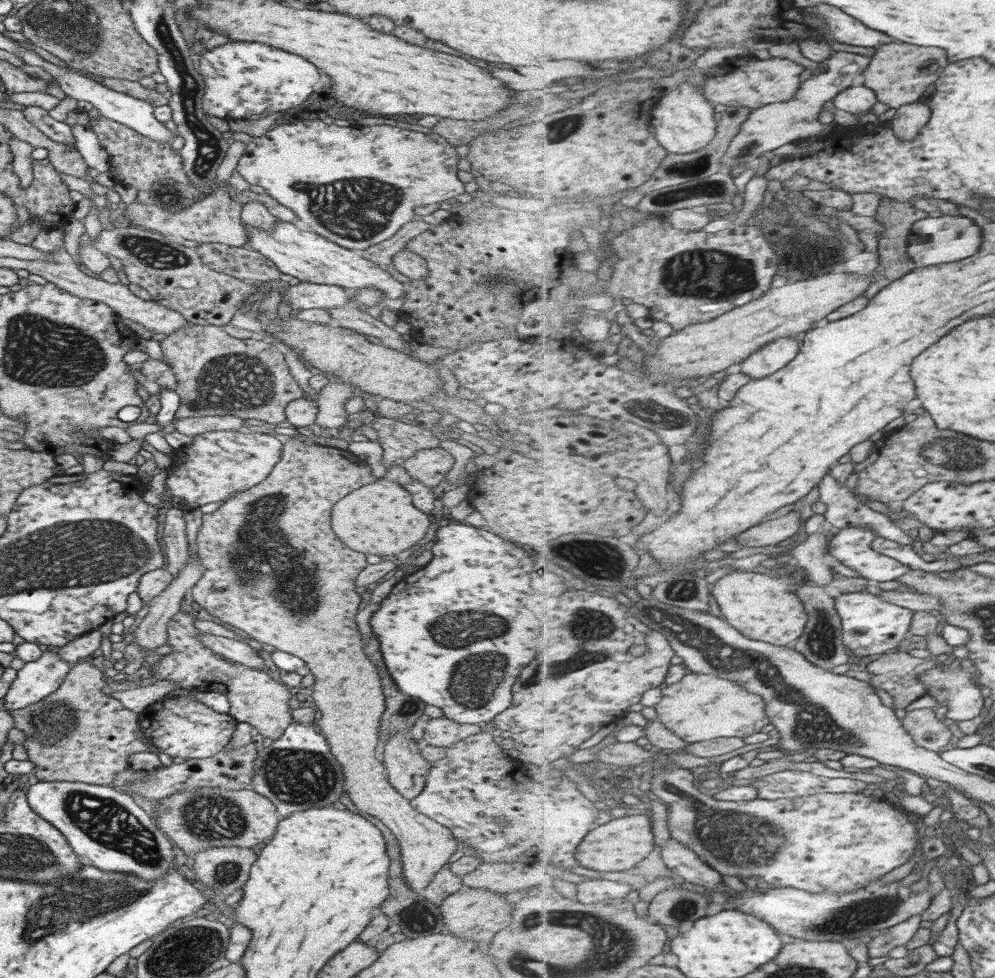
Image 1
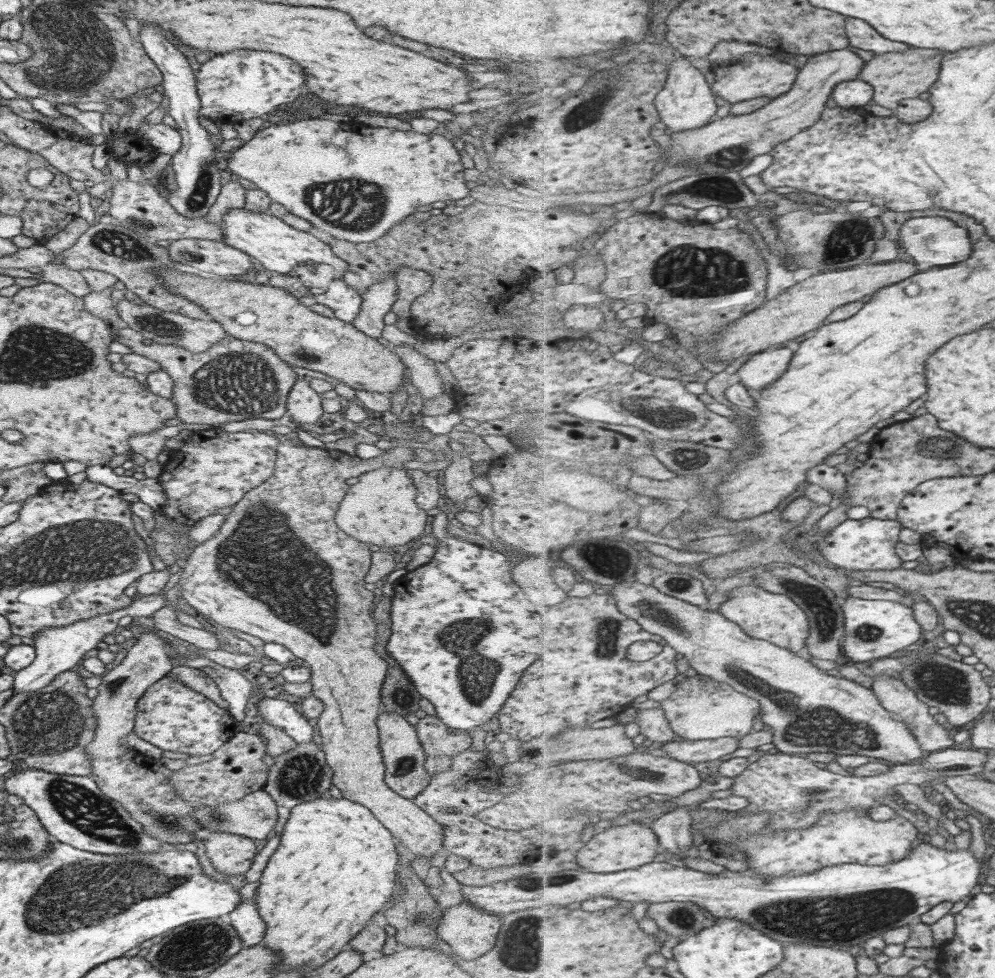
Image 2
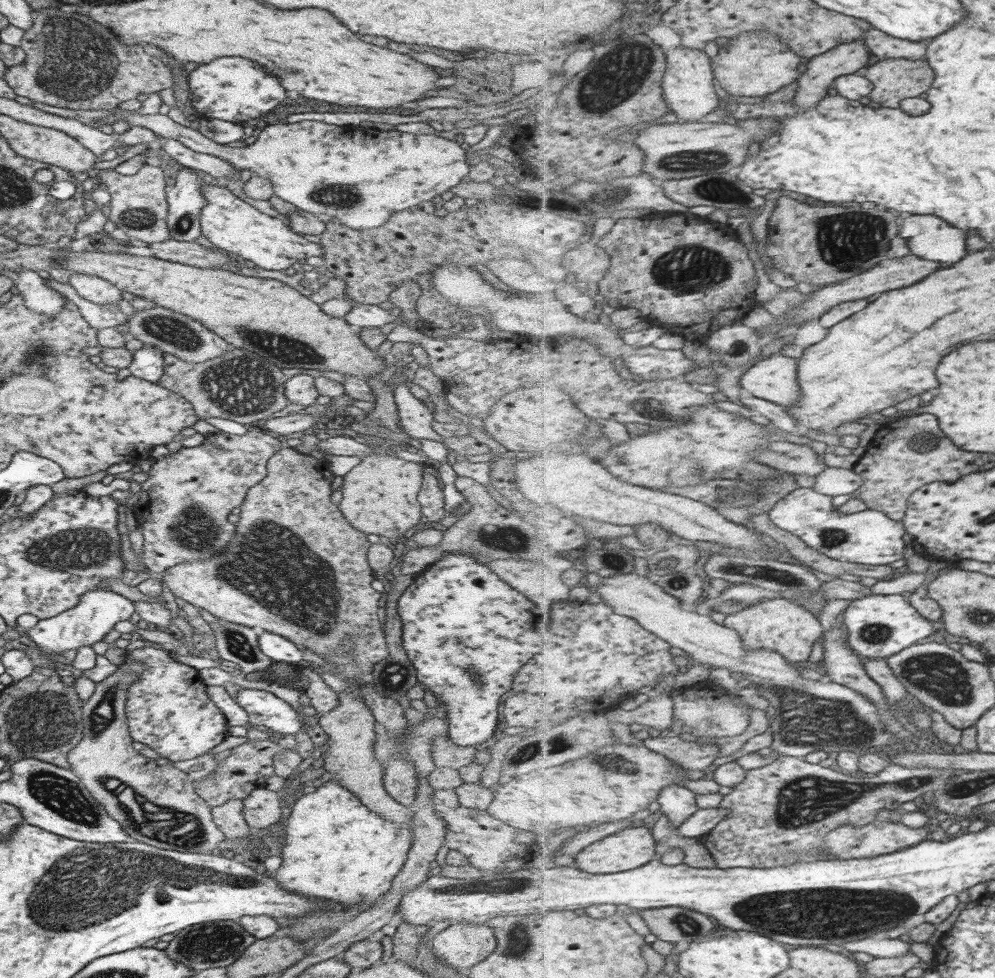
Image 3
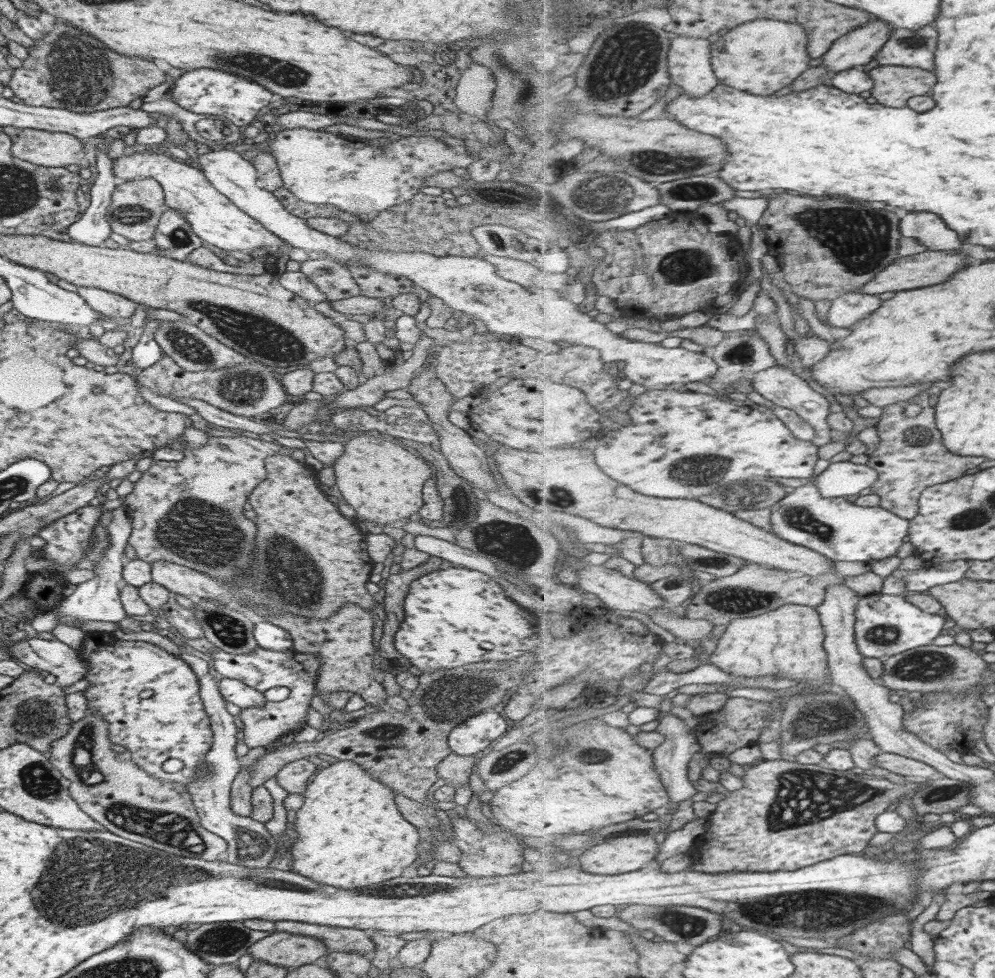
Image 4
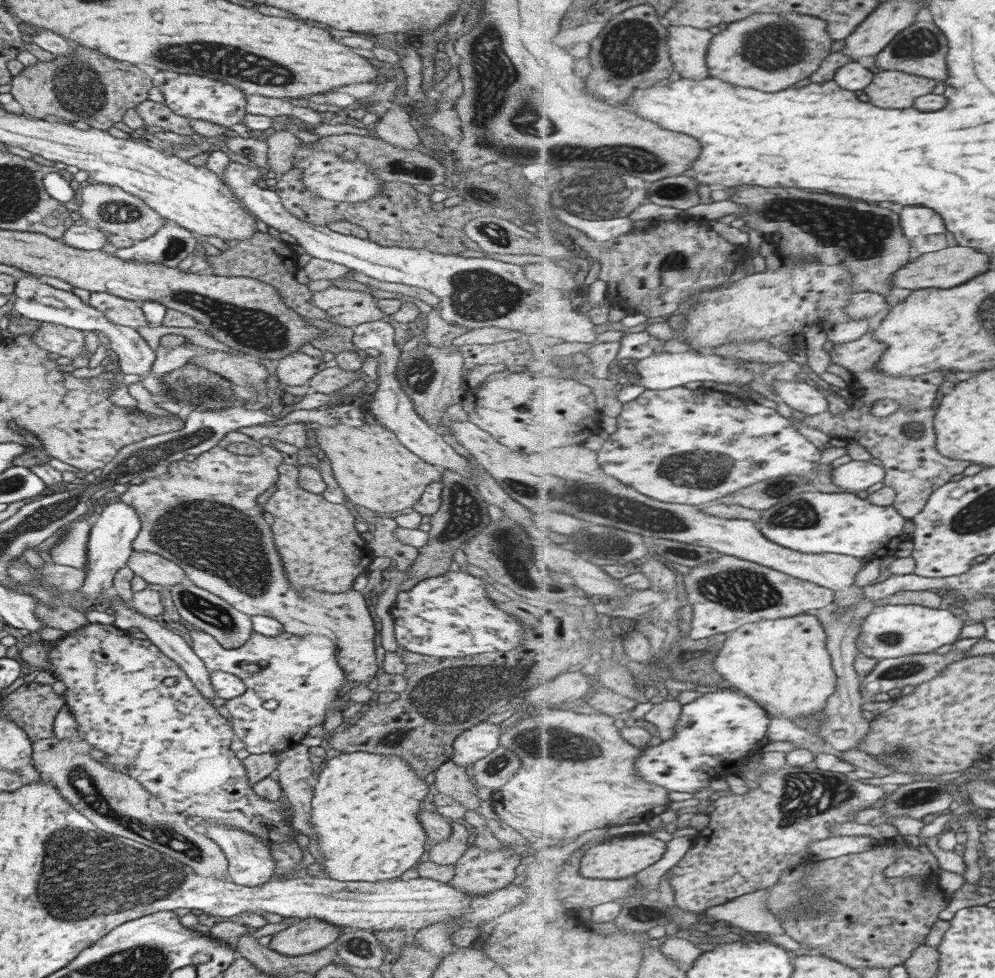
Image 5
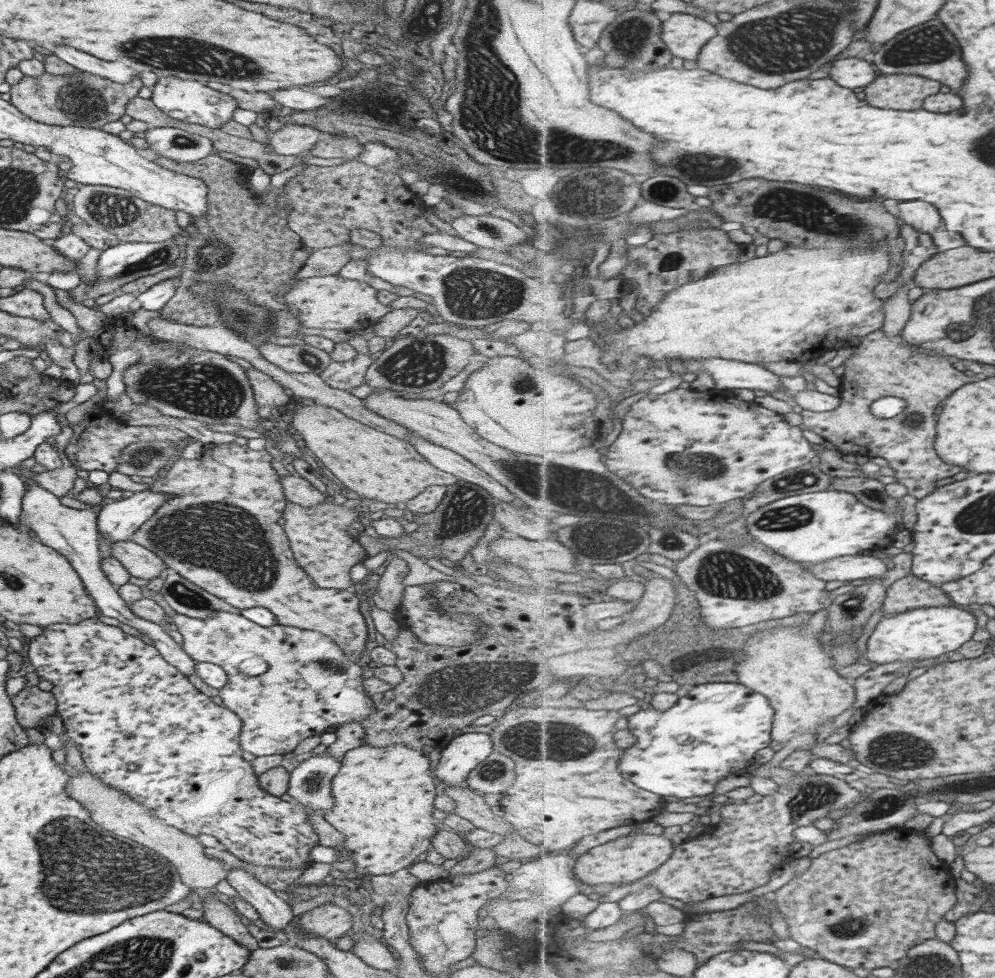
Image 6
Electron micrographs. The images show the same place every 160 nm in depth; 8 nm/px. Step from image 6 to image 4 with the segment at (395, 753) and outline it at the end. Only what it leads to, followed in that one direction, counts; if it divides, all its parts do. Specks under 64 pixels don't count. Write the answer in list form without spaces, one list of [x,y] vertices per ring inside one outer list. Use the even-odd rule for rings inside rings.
[[[338,760],[326,767],[320,766],[303,794],[303,805],[295,811],[294,844],[288,846],[286,851],[292,873],[337,890],[361,890],[401,877],[403,868],[413,864],[417,858],[417,829],[399,816],[393,790],[362,766],[346,760]]]

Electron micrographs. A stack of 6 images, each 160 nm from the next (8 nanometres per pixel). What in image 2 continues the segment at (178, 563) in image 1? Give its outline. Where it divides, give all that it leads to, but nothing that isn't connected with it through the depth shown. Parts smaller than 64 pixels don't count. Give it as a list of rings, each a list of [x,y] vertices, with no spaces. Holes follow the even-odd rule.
[[[164,593],[134,598],[126,606],[115,609],[109,614],[103,616],[95,616],[95,618],[87,618],[87,620],[79,620],[67,626],[51,627],[36,632],[32,638],[32,647],[34,648],[34,659],[29,666],[23,667],[16,673],[13,672],[12,690],[13,693],[33,692],[42,689],[51,682],[51,679],[59,673],[69,671],[74,664],[78,664],[79,660],[84,656],[94,653],[95,644],[103,640],[103,636],[111,634],[120,618],[129,617],[151,617],[153,612],[159,610],[164,604]]]

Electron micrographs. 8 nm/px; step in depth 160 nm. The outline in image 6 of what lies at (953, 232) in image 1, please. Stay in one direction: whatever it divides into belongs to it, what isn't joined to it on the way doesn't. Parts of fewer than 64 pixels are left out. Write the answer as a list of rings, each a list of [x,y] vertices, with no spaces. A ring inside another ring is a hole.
[[[899,202],[896,213],[906,224],[919,232],[933,234],[943,222],[939,210],[927,202]],[[901,204],[901,206],[899,206]]]

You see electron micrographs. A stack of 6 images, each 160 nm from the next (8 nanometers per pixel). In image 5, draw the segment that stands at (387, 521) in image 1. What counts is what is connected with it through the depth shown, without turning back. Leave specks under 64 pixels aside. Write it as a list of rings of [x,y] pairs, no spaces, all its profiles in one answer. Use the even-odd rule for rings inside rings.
[[[364,422],[354,427],[337,423],[313,430],[317,448],[329,461],[333,479],[348,502],[372,510],[377,515],[397,516],[401,510],[412,508],[429,484],[441,481],[440,468],[415,456],[381,424]]]

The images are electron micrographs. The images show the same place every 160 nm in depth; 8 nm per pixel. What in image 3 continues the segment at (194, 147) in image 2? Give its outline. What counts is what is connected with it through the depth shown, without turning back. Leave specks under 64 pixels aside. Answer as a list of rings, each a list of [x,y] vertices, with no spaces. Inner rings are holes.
[[[183,167],[173,187],[166,192],[166,227],[168,238],[193,242],[200,235],[199,213],[204,205],[199,185],[210,181],[197,171]]]

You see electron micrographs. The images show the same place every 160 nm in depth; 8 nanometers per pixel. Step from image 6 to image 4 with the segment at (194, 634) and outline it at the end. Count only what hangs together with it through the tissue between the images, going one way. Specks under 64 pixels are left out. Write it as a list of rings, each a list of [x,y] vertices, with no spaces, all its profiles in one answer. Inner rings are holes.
[[[259,645],[247,654],[229,654],[217,647],[211,648],[211,670],[217,677],[232,678],[254,688],[257,692],[265,692],[273,686],[288,688],[288,696],[281,701],[266,701],[258,707],[242,708],[239,711],[239,720],[243,724],[240,728],[243,734],[243,744],[247,748],[259,748],[275,742],[281,736],[294,732],[298,726],[306,722],[305,714],[314,697],[315,681],[318,677],[318,667],[321,665],[315,653],[300,653],[291,649],[272,651],[261,648]]]

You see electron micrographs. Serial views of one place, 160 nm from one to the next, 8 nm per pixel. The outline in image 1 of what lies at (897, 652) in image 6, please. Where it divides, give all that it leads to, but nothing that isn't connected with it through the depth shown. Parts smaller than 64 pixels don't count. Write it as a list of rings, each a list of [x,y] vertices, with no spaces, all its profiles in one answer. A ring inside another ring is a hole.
[[[865,592],[841,594],[835,600],[843,623],[843,642],[856,656],[884,655],[891,648],[897,648],[910,634],[914,610]]]

